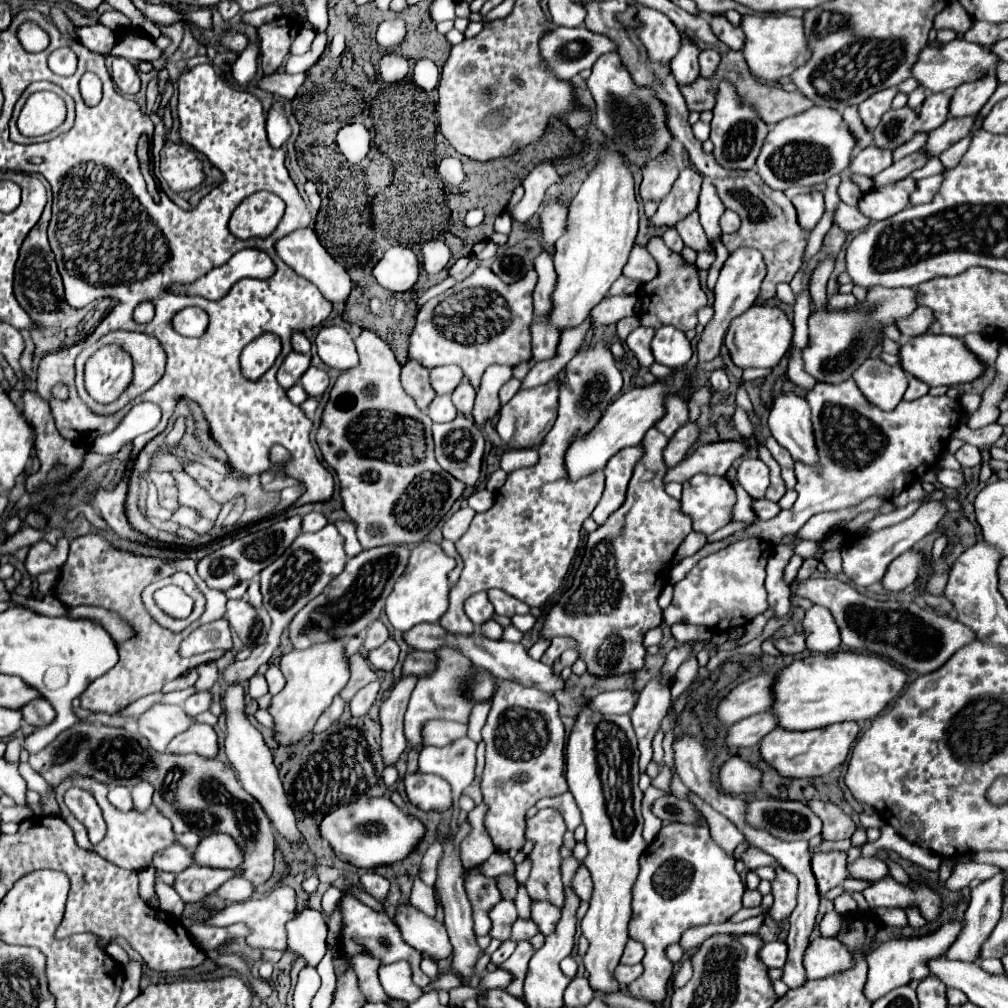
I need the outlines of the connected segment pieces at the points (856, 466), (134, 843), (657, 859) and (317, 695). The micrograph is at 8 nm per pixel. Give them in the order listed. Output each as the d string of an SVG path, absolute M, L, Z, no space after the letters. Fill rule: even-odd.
M852 378L840 384L816 382L806 394L806 402L812 410L818 462L796 462L798 500L790 510L782 510L772 520L758 520L752 526L734 532L732 536L736 540L754 536L778 544L786 534L796 534L808 518L818 512L852 508L872 496L894 500L910 482L922 476L922 472L932 470L940 462L938 456L946 450L948 438L964 416L960 400L930 394L912 402L902 400L892 412L884 412L862 396Z
M68 776L68 780L64 780L64 784L60 784L56 788L56 800L60 804L60 812L66 816L62 816L62 820L72 828L74 832L74 840L80 848L86 848L86 850L96 850L104 860L120 866L120 868L126 868L126 870L140 870L140 868L146 868L150 864L150 858L154 852L162 850L162 848L168 848L172 842L174 842L174 832L172 832L172 824L170 820L160 814L157 808L152 804L146 812L138 812L133 809L130 812L120 812L116 810L110 802L108 802L108 788L106 784L100 784L98 780L92 780L90 776ZM70 786L82 786L84 790L90 790L98 802L98 806L102 808L102 814L104 814L104 820L108 824L108 834L106 838L94 848L88 840L88 830L84 824L80 824L74 814L65 807L62 796L64 792L70 788Z
M668 824L662 826L654 842L644 850L640 858L640 872L632 886L632 920L628 924L628 934L632 940L644 944L646 956L642 960L644 974L630 984L630 992L634 996L642 996L652 1002L662 1002L666 996L666 986L672 976L672 962L666 958L664 948L680 940L680 936L698 924L708 922L726 922L742 908L744 884L740 874L734 868L734 858L726 854L716 840L710 836L708 824Z
M328 640L322 644L312 644L306 650L292 650L282 656L280 670L286 678L286 686L272 698L268 712L276 722L276 740L282 744L294 744L314 728L318 716L332 704L332 698L348 682L350 674L344 644L342 640Z

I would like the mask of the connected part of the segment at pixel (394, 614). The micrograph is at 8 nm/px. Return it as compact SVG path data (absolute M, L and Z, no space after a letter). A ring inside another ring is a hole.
M420 542L418 546L414 546L404 574L398 578L392 594L386 600L386 616L390 624L396 630L406 632L408 628L422 622L438 622L448 608L448 590L450 590L448 572L454 566L456 566L454 558L448 558L438 544Z

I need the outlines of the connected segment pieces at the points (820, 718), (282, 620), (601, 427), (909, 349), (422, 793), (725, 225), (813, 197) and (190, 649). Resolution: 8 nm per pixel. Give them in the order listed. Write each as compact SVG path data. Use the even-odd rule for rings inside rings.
M816 654L796 660L774 676L772 712L784 730L814 730L834 722L862 722L878 716L904 688L906 672L872 654Z
M328 524L318 532L300 534L292 542L288 552L284 552L284 556L280 556L274 564L270 564L268 568L262 570L260 592L264 596L264 608L268 610L268 614L272 618L272 630L266 638L266 644L262 644L260 650L252 650L250 658L236 660L222 672L222 678L226 680L226 684L250 680L256 674L256 670L268 662L268 658L272 656L272 652L276 650L276 646L280 642L280 634L288 628L288 624L296 616L296 612L300 608L304 608L312 598L316 598L328 586L328 582L344 570L346 560L348 560L348 556L344 552L344 538L340 536L340 532L336 530L334 524Z
M676 374L670 382L662 384L662 382L656 382L652 386L646 386L646 388L634 388L626 394L622 394L620 398L616 398L604 412L604 416L598 420L598 424L588 432L584 434L580 440L574 440L570 446L568 446L568 452L564 454L564 462L566 462L566 472L568 472L568 478L572 480L578 480L578 478L584 478L584 476L590 476L592 472L598 472L598 470L604 470L606 462L616 454L620 452L622 448L628 448L628 444L640 444L640 440L644 438L646 430L652 428L662 416L664 416L664 408L662 408L662 398L666 394L678 394L682 392L684 388L684 380L680 374Z
M922 334L910 338L906 344L900 346L900 368L908 372L910 376L926 382L928 386L954 386L972 382L984 372L984 364L962 344L962 338L954 336L934 336L934 334Z
M422 772L406 774L404 786L408 800L420 810L444 812L452 806L450 784L436 774L422 774Z
M724 210L722 218L720 218L720 228L722 228L724 234L730 234L730 232L738 230L738 228L740 228L740 218L738 218L738 214L732 212L732 210Z
M818 190L806 192L806 194L798 194L792 198L792 204L798 212L798 222L802 228L806 228L808 232L816 226L816 222L822 218L824 214L824 194Z
M220 618L216 622L210 622L206 626L196 628L182 644L180 644L180 656L188 658L194 654L202 654L214 648L230 650L232 648L232 634L226 618Z

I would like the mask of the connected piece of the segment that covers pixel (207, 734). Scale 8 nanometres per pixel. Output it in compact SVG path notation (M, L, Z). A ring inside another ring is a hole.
M194 722L188 732L182 732L168 744L168 752L174 754L200 754L204 758L216 758L218 754L218 736L216 730L208 724Z

